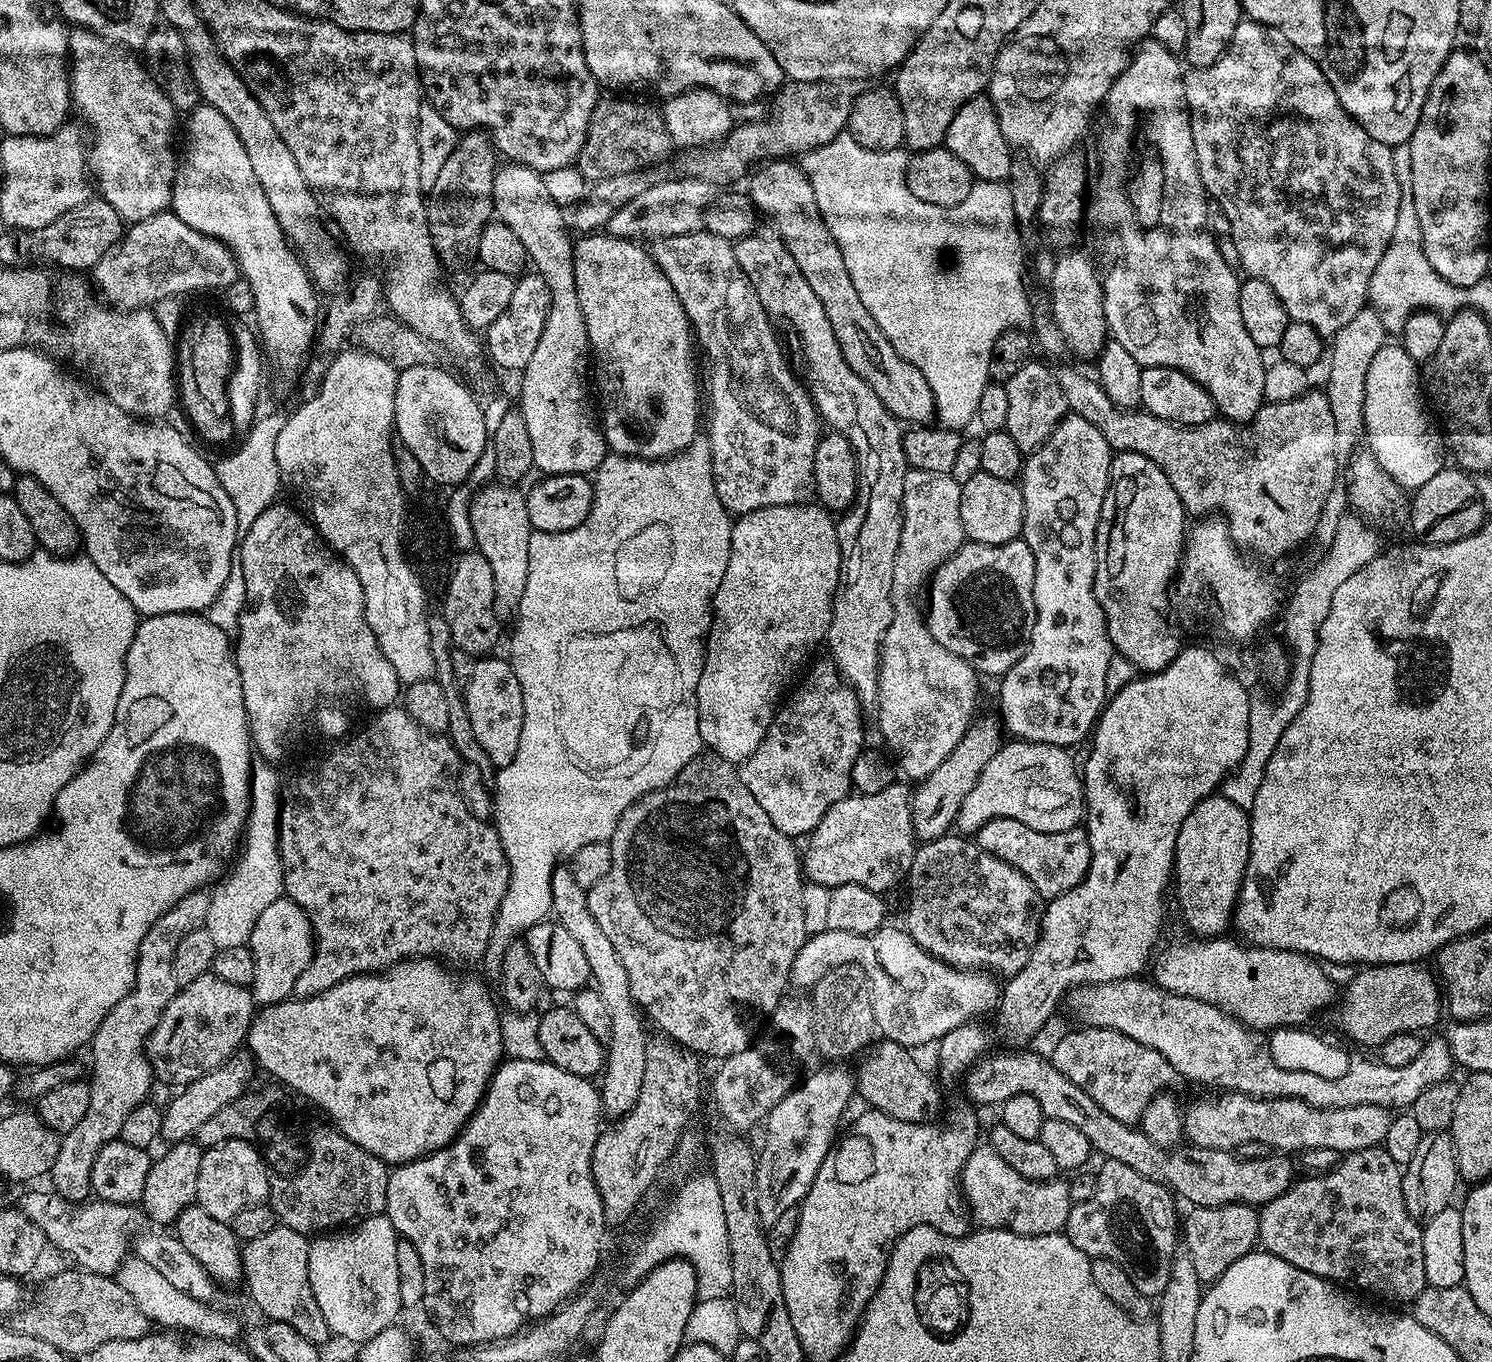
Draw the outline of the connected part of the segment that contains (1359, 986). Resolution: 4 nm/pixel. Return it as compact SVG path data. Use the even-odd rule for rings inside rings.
M1417 962L1415 964L1373 964L1371 966L1364 966L1359 969L1360 972L1348 984L1348 989L1343 989L1342 1000L1344 996L1344 1024L1348 1027L1348 1032L1360 1044L1365 1044L1366 1047L1372 1050L1379 1049L1381 1044L1386 1042L1386 1038L1390 1038L1394 1034L1406 1034L1407 1032L1415 1032L1417 1034L1423 1033L1423 1028L1432 1028L1440 1020L1440 1012L1442 1016L1442 985L1434 975L1431 967L1425 966L1423 963Z

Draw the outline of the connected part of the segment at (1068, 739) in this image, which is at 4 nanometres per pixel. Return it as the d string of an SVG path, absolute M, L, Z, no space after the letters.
M1071 414L1064 417L1060 421L1060 425L1053 430L1050 438L1046 438L1046 442L1038 450L1027 453L1024 467L1018 477L1020 485L1020 493L1024 499L1024 531L1022 539L1028 543L1030 550L1034 554L1034 602L1036 603L1036 621L1034 622L1034 634L1030 638L1030 646L1026 650L1026 654L1022 654L1022 658L1013 666L1009 672L1004 673L1000 684L1000 708L998 712L1004 722L1007 735L1017 740L1029 740L1030 742L1042 742L1043 744L1053 744L1059 748L1071 749L1072 744L1080 744L1091 737L1097 720L1100 719L1100 714L1104 710L1106 701L1109 699L1109 694L1106 688L1106 670L1110 665L1110 660L1114 655L1114 649L1110 642L1110 634L1108 633L1108 623L1104 617L1102 606L1096 600L1095 578L1096 578L1096 531L1098 530L1098 522L1100 521L1100 511L1102 510L1102 502L1108 493L1108 480L1112 476L1112 458L1113 451L1110 445L1106 442L1106 438L1102 438L1102 434L1095 426L1090 426L1090 422L1086 422L1086 418L1078 418Z

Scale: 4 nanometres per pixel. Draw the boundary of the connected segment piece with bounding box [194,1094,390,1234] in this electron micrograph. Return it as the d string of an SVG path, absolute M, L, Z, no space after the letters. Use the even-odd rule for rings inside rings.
M245 1094L239 1096L234 1102L230 1102L226 1106L222 1106L222 1110L218 1110L218 1114L214 1114L214 1118L210 1118L202 1125L195 1134L195 1141L201 1146L211 1146L213 1144L221 1144L227 1140L246 1140L250 1144L256 1145L260 1150L260 1155L264 1158L264 1163L267 1164L268 1174L268 1198L267 1203L271 1204L273 1212L276 1214L276 1219L283 1227L290 1230L298 1230L305 1234L324 1234L329 1230L339 1229L341 1226L351 1225L353 1222L364 1220L367 1216L379 1216L386 1209L386 1186L388 1185L389 1165L383 1160L378 1159L374 1154L370 1154L366 1150L362 1150L358 1146L351 1144L349 1140L341 1134L341 1132L331 1130L329 1128L318 1129L303 1128L300 1124L295 1124L292 1121L292 1116L288 1112L284 1112L284 1108L280 1105L280 1100L276 1096L252 1096L253 1094Z

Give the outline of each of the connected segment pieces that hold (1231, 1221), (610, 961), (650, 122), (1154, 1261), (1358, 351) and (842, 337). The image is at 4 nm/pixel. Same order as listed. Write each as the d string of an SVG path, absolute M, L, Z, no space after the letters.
M1227 1204L1226 1206L1210 1206L1209 1208L1192 1208L1189 1216L1182 1220L1182 1244L1190 1254L1190 1262L1194 1262L1194 1270L1201 1282L1211 1282L1226 1274L1238 1258L1253 1251L1260 1239L1260 1213L1250 1204Z
M558 866L552 875L552 912L555 919L582 946L582 954L586 954L586 962L590 962L591 983L602 994L602 1002L610 1009L612 1019L610 1035L606 1041L606 1063L602 1069L602 1081L598 1091L600 1107L605 1117L621 1118L638 1102L638 1094L642 1094L642 1078L646 1074L646 1046L649 1033L644 1033L644 1024L640 1021L641 1009L632 999L630 978L626 975L626 966L618 958L618 950L610 943L610 938L594 922L594 914L590 914L588 893L578 882L574 882L571 867Z
M601 99L596 105L592 121L586 134L586 142L580 151L578 167L584 179L589 182L608 180L612 176L630 174L652 170L655 164L660 164L668 156L668 151L673 151L674 145L670 134L666 130L666 122L659 111L656 112L648 104L639 104L636 100L608 100Z
M1104 1160L1101 1165L1096 1172L1094 1195L1087 1202L1073 1204L1070 1210L1067 1238L1089 1258L1110 1258L1110 1262L1118 1262L1118 1266L1130 1274L1130 1282L1134 1282L1142 1294L1158 1298L1162 1290L1166 1290L1166 1282L1170 1282L1170 1266L1178 1251L1178 1216L1176 1220L1173 1193L1165 1185L1156 1184L1150 1178L1138 1174L1138 1170L1122 1166L1122 1162Z
M1365 306L1362 310L1358 310L1358 314L1354 314L1354 318L1350 318L1350 322L1346 322L1346 326L1342 326L1342 330L1338 330L1336 336L1330 340L1330 355L1327 357L1328 364L1328 385L1326 391L1328 393L1328 401L1330 402L1330 414L1334 414L1334 434L1336 435L1336 454L1341 458L1348 458L1357 451L1358 445L1361 443L1362 435L1365 433L1363 420L1363 398L1366 390L1366 376L1370 369L1371 359L1374 354L1378 353L1380 347L1386 343L1386 333L1382 324L1382 318L1378 318L1378 314L1371 306Z
M788 158L769 160L761 163L751 173L748 182L746 192L756 210L763 215L765 212L772 219L772 224L776 227L775 235L786 246L786 250L790 250L790 258L798 262L798 270L802 270L802 278L810 282L810 290L818 294L818 302L826 306L826 318L830 318L830 326L834 326L834 334L838 338L842 356L846 358L846 362L850 362L850 370L854 370L854 374L858 374L858 378L862 378L862 382L866 382L866 386L870 386L870 390L874 390L874 394L882 398L886 410L894 414L897 420L908 426L927 425L936 415L936 403L934 394L930 390L930 382L922 378L922 370L918 370L918 366L906 362L906 358L898 355L894 346L890 346L886 334L882 334L878 322L870 318L870 310L862 306L862 298L858 298L858 290L854 290L850 282L850 270L846 270L842 250L838 250L838 242L834 242L834 234L830 234L822 218L822 210L818 210L818 198L814 198L814 186L810 186L803 167Z

